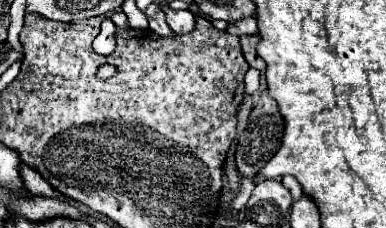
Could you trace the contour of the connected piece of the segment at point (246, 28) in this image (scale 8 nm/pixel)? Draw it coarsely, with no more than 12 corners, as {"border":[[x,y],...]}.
{"border":[[257,18],[231,22],[227,32],[235,36],[257,34]]}

